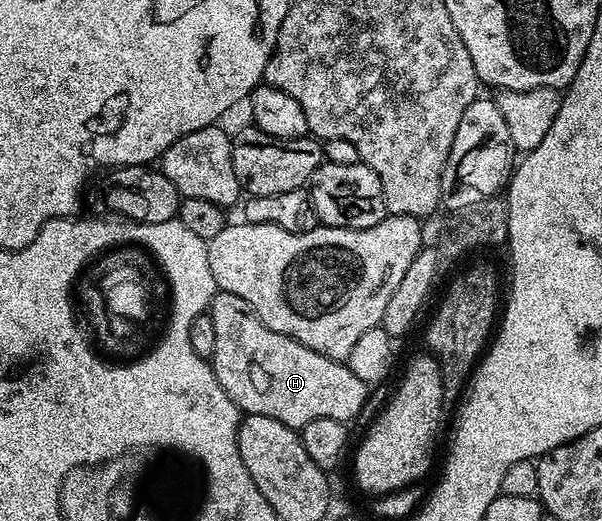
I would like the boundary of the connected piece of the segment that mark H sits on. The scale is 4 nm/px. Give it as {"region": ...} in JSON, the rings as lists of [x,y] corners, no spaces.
{"region":[[[217,290],[206,314],[214,321],[216,334],[210,360],[212,372],[244,415],[274,417],[282,425],[299,429],[319,419],[337,419],[347,424],[363,409],[369,384],[358,381],[341,360],[314,353],[314,349],[274,333],[242,297]]]}

